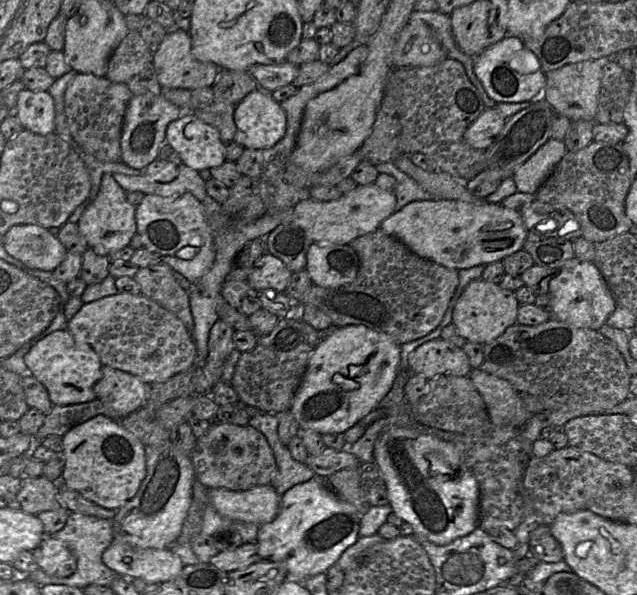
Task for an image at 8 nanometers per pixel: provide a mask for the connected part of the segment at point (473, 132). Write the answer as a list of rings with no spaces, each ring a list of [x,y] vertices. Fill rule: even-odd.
[[[495,107],[485,109],[465,130],[465,142],[475,148],[486,150],[500,133],[506,118]]]

